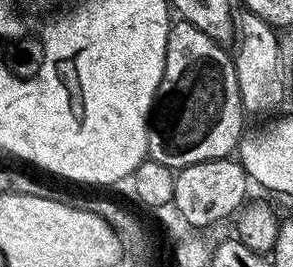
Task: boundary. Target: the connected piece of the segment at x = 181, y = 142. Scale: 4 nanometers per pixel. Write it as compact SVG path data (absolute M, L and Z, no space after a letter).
M181 19L175 20L168 31L162 82L158 84L154 107L150 110L150 124L146 127L148 157L173 171L188 167L192 163L230 157L244 136L242 117L244 118L244 110L233 56L192 23Z

